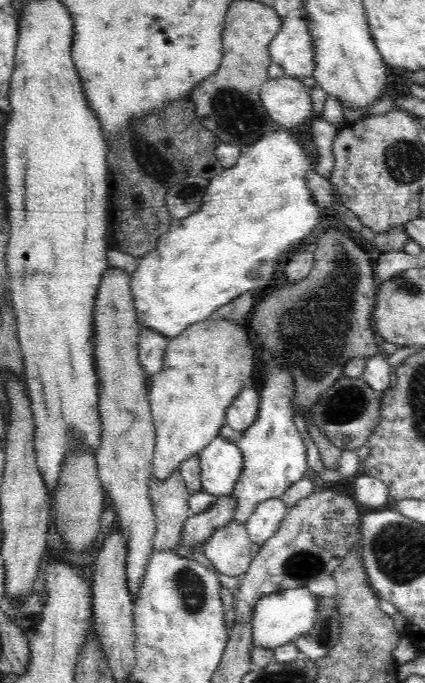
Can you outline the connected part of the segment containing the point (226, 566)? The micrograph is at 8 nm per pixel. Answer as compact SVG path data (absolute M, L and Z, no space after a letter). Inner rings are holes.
M232 520L222 528L218 528L216 532L212 532L212 536L202 544L202 548L206 558L210 560L218 573L240 578L248 570L253 560L250 555L250 552L252 552L252 543L245 525Z

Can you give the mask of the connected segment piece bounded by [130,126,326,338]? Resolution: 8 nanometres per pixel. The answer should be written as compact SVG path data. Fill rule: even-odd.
M278 126L275 130L242 148L238 162L212 178L200 211L184 219L174 219L168 232L160 236L157 248L142 258L130 282L137 320L142 328L150 328L170 338L182 334L190 326L204 323L226 302L264 286L266 268L272 266L268 272L274 274L274 266L280 264L278 256L312 234L326 215L315 202L306 180L306 174L315 170L314 156L304 149L297 131Z

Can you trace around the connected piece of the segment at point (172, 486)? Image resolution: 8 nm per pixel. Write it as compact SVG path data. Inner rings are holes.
M180 472L158 480L150 478L149 495L154 516L156 532L153 540L155 550L171 550L178 546L181 534L190 518L189 496L186 481Z

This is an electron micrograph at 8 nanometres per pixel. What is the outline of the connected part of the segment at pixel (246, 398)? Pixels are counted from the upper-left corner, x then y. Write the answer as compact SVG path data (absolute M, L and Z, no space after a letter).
M251 386L244 387L226 410L225 422L238 432L252 426L260 408L260 395Z

